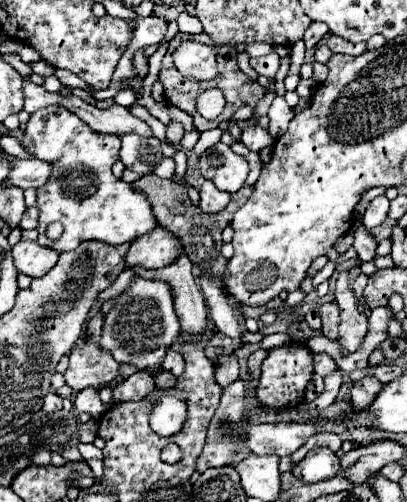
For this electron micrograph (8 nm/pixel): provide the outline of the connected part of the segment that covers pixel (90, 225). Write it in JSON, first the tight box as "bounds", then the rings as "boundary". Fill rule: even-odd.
{"bounds":[22,106,158,252],"boundary":[[[62,106],[42,108],[30,116],[22,146],[34,158],[52,164],[48,182],[36,190],[36,206],[40,210],[40,236],[36,242],[40,246],[52,248],[56,252],[74,250],[86,240],[100,240],[118,246],[132,242],[158,226],[146,194],[136,190],[132,184],[114,178],[110,170],[118,160],[118,144],[118,136],[90,132],[90,128],[86,128],[78,116]],[[56,220],[62,222],[64,234],[58,242],[52,242],[46,236],[46,226]]]}

